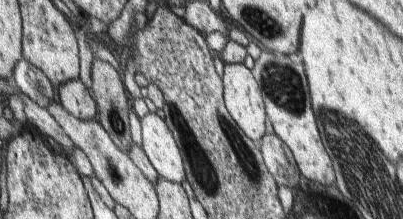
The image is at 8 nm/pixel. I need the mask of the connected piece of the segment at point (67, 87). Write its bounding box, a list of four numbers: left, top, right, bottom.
[59,79,98,121]

